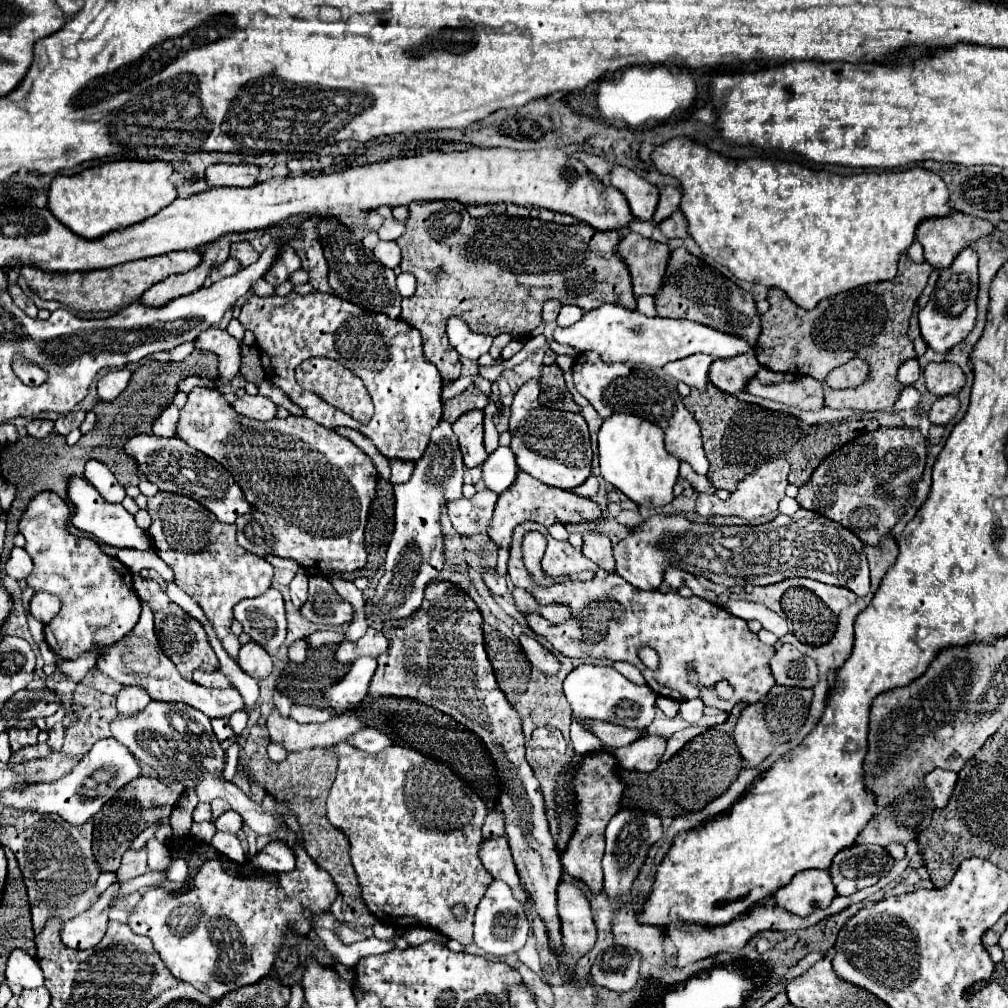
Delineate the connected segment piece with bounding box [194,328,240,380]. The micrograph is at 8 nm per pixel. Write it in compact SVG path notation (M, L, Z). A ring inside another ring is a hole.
M208 328L198 334L198 350L210 350L220 358L220 376L218 380L232 380L240 370L240 342L232 338L226 330Z

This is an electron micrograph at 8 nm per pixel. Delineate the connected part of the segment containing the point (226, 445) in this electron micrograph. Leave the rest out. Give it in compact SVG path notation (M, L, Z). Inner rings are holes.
M194 388L188 394L188 402L180 410L180 418L176 422L176 436L198 452L220 462L240 484L246 500L266 514L274 536L274 556L290 558L302 564L308 576L344 574L366 566L364 528L368 508L376 492L378 472L370 457L358 450L348 438L336 434L334 430L324 430L320 424L304 416L288 416L284 420L274 418L268 422L244 418L232 410L218 390L208 388ZM314 454L324 468L330 468L330 472L334 468L334 472L342 476L314 476Z

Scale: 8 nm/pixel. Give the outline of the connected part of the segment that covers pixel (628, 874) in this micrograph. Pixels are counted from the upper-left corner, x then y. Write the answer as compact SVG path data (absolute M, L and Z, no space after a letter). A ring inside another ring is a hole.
M620 810L606 828L604 854L604 890L610 898L626 894L644 864L648 848L662 836L662 822L656 814L640 814L640 810Z

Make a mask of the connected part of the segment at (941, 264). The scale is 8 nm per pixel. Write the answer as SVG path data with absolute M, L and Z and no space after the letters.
M952 210L952 214L944 218L926 218L920 222L916 228L916 240L924 246L926 262L942 270L952 264L964 246L970 246L992 230L994 226L988 220Z

